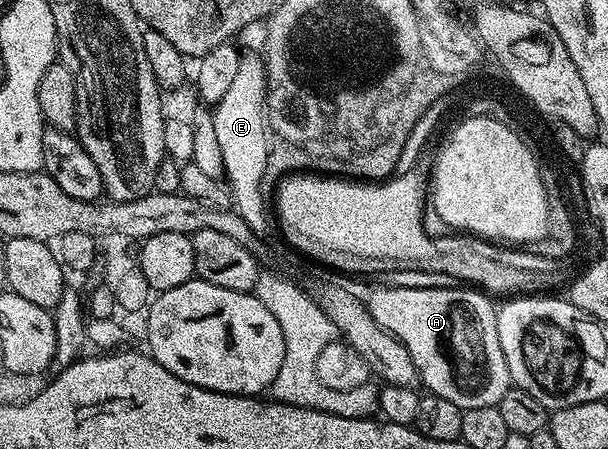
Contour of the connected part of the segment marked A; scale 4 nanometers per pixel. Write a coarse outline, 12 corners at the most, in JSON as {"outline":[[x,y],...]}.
{"outline":[[489,294],[368,295],[421,386],[463,411],[512,384]]}

